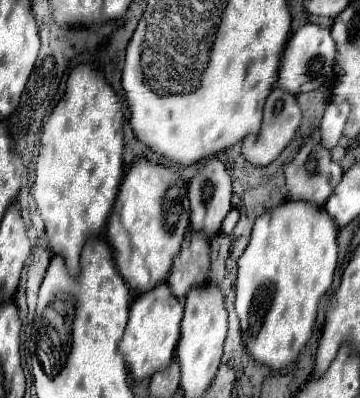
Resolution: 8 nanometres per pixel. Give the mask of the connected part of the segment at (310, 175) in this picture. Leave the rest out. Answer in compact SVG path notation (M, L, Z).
M305 143L295 159L285 167L289 199L309 201L313 205L325 205L333 193L331 183L331 151L321 143Z

